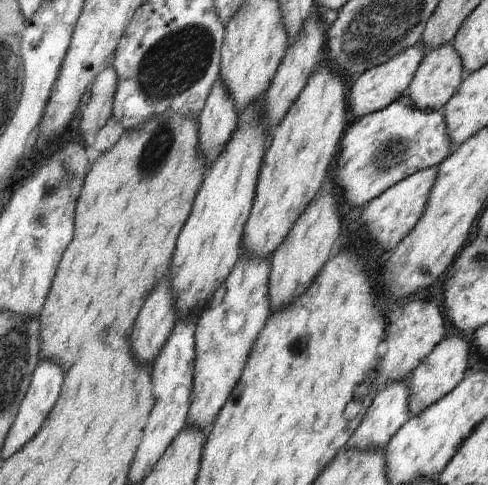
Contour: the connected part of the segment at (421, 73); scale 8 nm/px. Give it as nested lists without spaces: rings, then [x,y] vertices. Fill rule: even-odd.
[[[451,44],[432,49],[422,59],[405,94],[416,108],[440,112],[463,81],[460,55]]]

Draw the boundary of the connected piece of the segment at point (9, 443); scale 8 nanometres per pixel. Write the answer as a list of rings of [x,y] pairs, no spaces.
[[[41,360],[38,366],[31,374],[31,383],[27,390],[27,396],[20,403],[18,414],[13,422],[12,428],[8,431],[2,448],[2,458],[8,460],[10,456],[14,456],[16,452],[20,452],[42,428],[46,416],[50,414],[50,410],[54,408],[58,394],[60,394],[60,386],[62,386],[62,370],[56,364],[50,364]]]

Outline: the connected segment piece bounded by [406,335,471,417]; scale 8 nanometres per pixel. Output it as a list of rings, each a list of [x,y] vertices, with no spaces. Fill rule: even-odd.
[[[457,335],[450,336],[446,340],[441,340],[434,347],[434,350],[410,373],[406,380],[406,386],[408,389],[409,415],[411,417],[419,415],[430,405],[444,398],[464,380],[464,374],[468,370],[470,348],[464,338]]]

